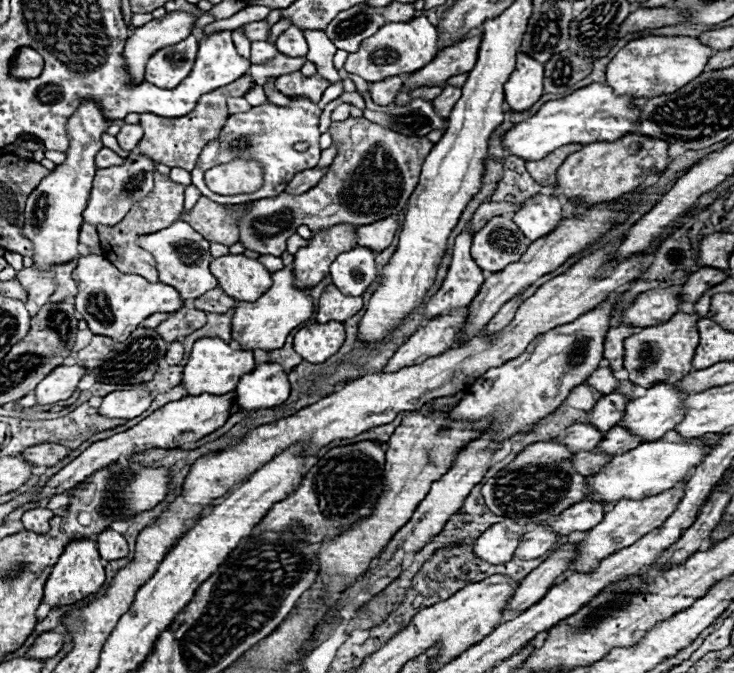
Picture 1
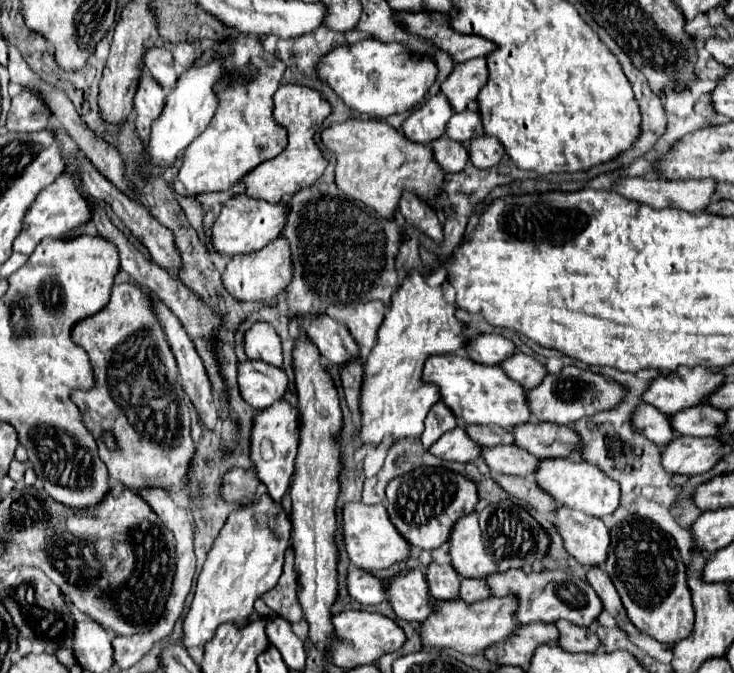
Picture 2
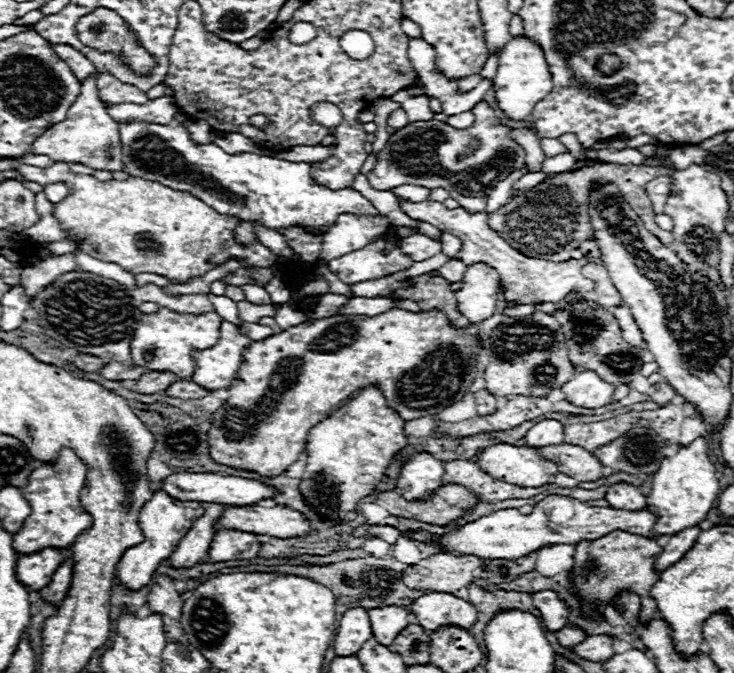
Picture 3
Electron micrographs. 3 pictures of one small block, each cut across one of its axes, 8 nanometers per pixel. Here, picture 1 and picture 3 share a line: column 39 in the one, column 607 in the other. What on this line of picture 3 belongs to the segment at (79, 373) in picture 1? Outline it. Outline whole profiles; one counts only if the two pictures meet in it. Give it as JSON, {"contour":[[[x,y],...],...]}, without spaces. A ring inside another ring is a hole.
{"contour":[[[586,370],[568,380],[560,390],[566,400],[578,408],[600,408],[610,404],[612,392],[616,386],[602,382],[596,372]]]}

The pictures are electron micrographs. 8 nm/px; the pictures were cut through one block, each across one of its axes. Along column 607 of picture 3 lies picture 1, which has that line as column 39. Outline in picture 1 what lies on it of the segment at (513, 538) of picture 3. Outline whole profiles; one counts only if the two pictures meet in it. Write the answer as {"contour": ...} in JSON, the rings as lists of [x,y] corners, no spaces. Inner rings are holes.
{"contour":[[[34,508],[34,510],[28,510],[22,514],[22,524],[30,532],[46,534],[50,530],[50,518],[52,516],[54,516],[54,512],[48,508]]]}

